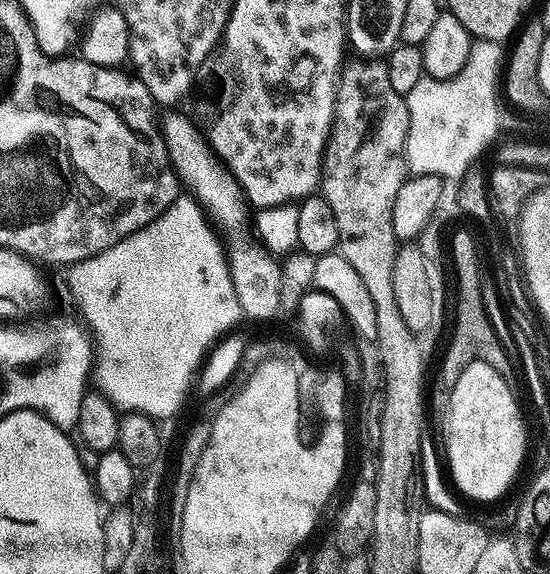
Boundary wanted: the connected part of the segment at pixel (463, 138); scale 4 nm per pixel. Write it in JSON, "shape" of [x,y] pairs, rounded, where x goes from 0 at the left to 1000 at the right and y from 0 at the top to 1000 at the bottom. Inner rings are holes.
{"shape":[[[867,70],[856,80],[856,94],[849,101],[849,115],[842,118],[827,132],[827,136],[816,136],[813,139],[787,139],[782,132],[771,132],[762,143],[755,143],[755,152],[749,153],[736,171],[736,183],[744,193],[744,232],[740,233],[740,247],[736,249],[736,284],[742,298],[755,307],[798,307],[804,315],[840,312],[838,305],[880,268],[889,258],[889,249],[904,237],[904,228],[911,223],[911,195],[904,190],[904,164],[907,171],[907,148],[915,139],[915,106],[920,103],[920,85],[913,82],[902,70]]]}

